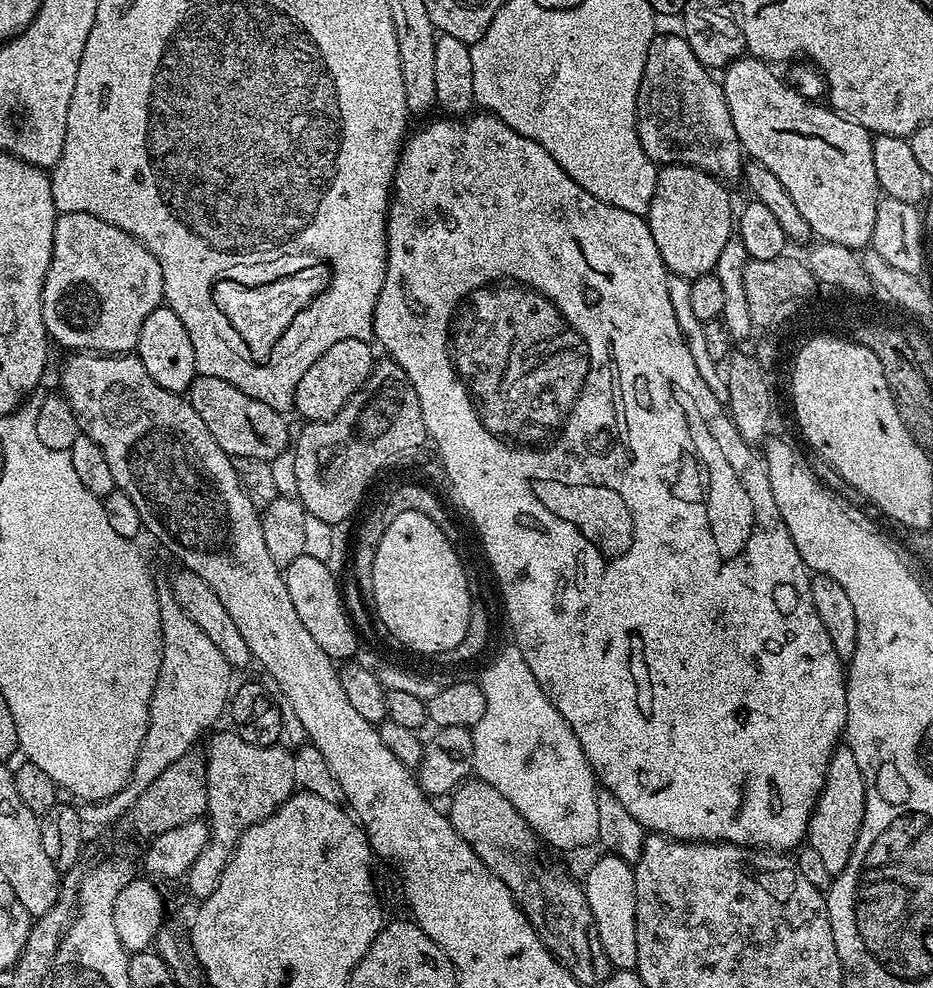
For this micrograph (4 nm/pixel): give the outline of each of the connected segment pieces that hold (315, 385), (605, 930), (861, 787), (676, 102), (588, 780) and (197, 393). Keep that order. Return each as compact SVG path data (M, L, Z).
M342 338L342 342L334 342L306 374L302 374L298 382L298 390L292 399L294 412L301 416L301 421L329 420L342 410L342 406L353 394L366 382L366 378L372 372L374 355L373 345L367 340L358 338Z
M611 854L601 855L601 860L592 864L592 869L582 879L584 897L594 914L594 922L598 930L598 938L602 938L602 950L606 950L606 958L611 962L613 969L635 969L638 958L638 938L636 937L636 873L629 861L622 860Z
M847 746L837 747L828 758L826 778L820 785L818 802L812 805L812 817L806 829L806 844L819 853L832 877L846 870L846 862L850 862L854 842L858 842L865 814L866 782L862 770Z
M653 35L636 99L636 129L642 150L657 166L691 164L721 182L741 179L746 156L730 118L724 86L694 58L683 35Z
M515 646L504 648L484 668L478 677L482 694L486 698L486 711L472 729L474 738L474 762L472 771L481 780L485 780L526 822L535 830L537 837L545 845L572 852L575 848L584 848L587 844L595 845L598 834L598 802L596 794L598 781L574 730L558 714L558 710L542 694L542 686L534 682L530 666L524 661L524 651Z
M197 374L187 390L186 398L190 406L194 406L194 414L206 422L206 430L210 430L214 442L218 442L227 456L271 462L289 447L290 432L288 436L285 413L279 408L266 406L266 402L250 398L250 394L242 394L238 386L230 386L230 382L222 378Z

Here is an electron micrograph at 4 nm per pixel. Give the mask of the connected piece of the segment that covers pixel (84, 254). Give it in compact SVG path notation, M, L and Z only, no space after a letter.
M65 212L57 215L54 226L54 250L50 258L50 270L46 274L44 283L44 325L49 337L56 340L64 348L72 348L73 353L91 352L93 354L128 354L133 351L138 342L138 334L142 334L142 322L150 318L155 308L161 307L164 298L164 283L162 282L162 266L158 266L158 258L150 254L150 250L141 240L136 240L130 234L126 234L118 226L110 226L110 222L102 222L102 218L94 218L94 214L78 214L77 212Z

